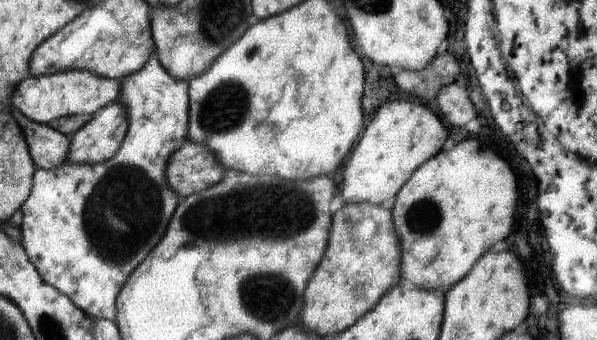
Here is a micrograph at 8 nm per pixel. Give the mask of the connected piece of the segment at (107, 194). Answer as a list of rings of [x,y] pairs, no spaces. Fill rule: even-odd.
[[[151,56],[137,73],[120,80],[118,100],[126,105],[128,126],[117,153],[109,161],[94,166],[65,161],[53,169],[39,168],[31,197],[23,206],[20,225],[20,243],[43,279],[70,296],[92,319],[112,322],[117,317],[117,295],[135,268],[161,241],[179,202],[168,186],[166,165],[171,154],[187,141],[188,82],[171,77],[157,57]]]

